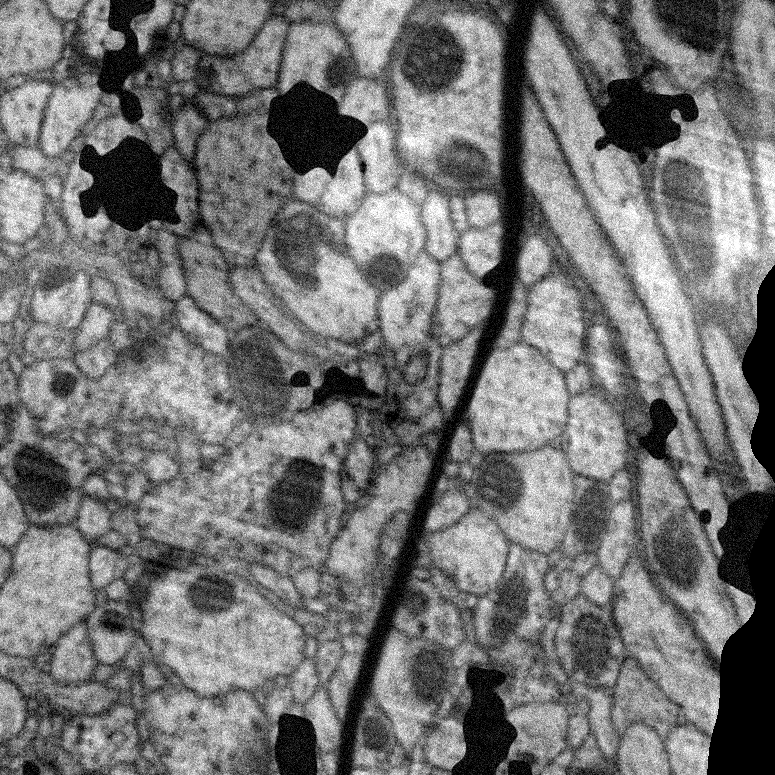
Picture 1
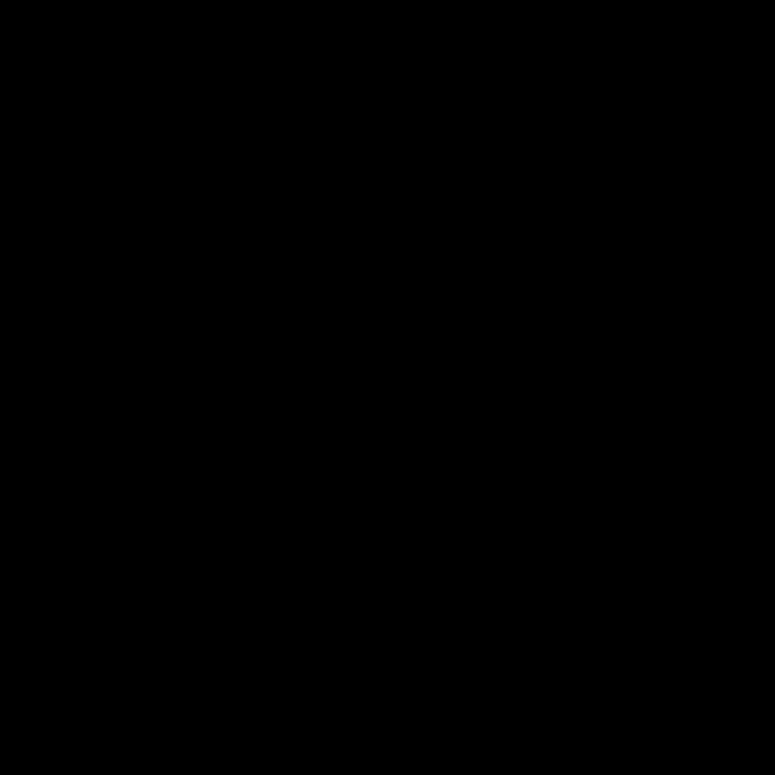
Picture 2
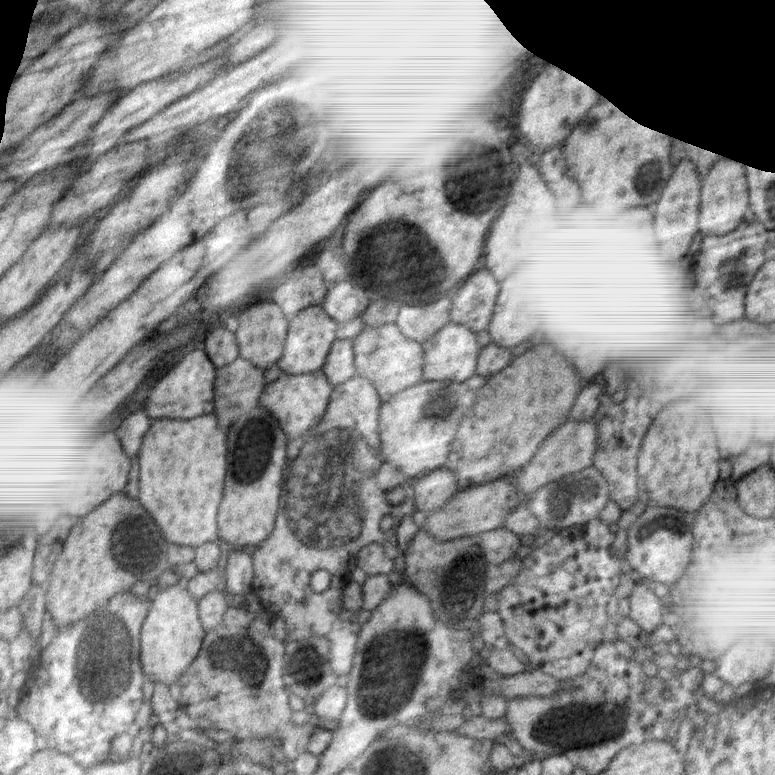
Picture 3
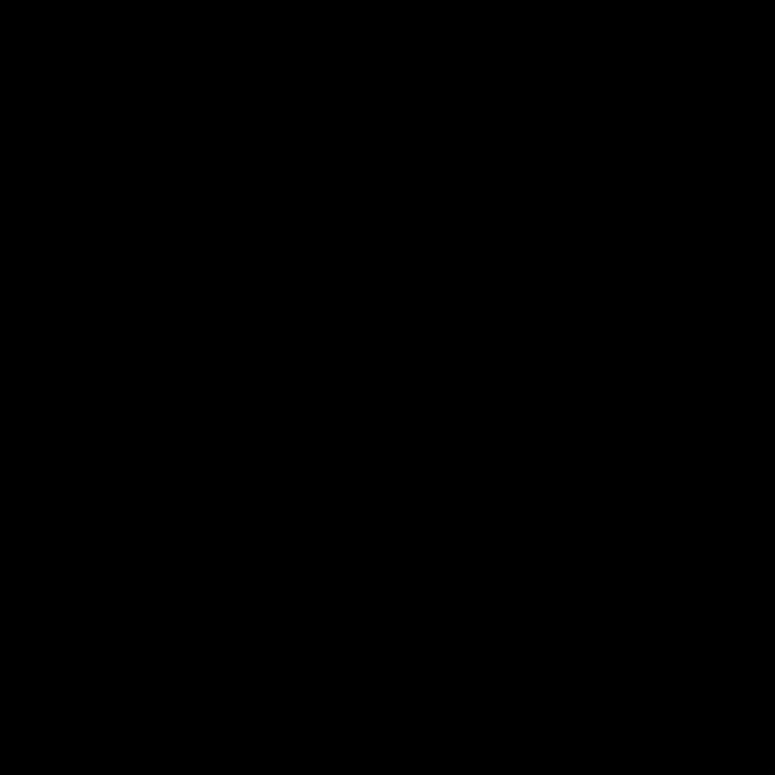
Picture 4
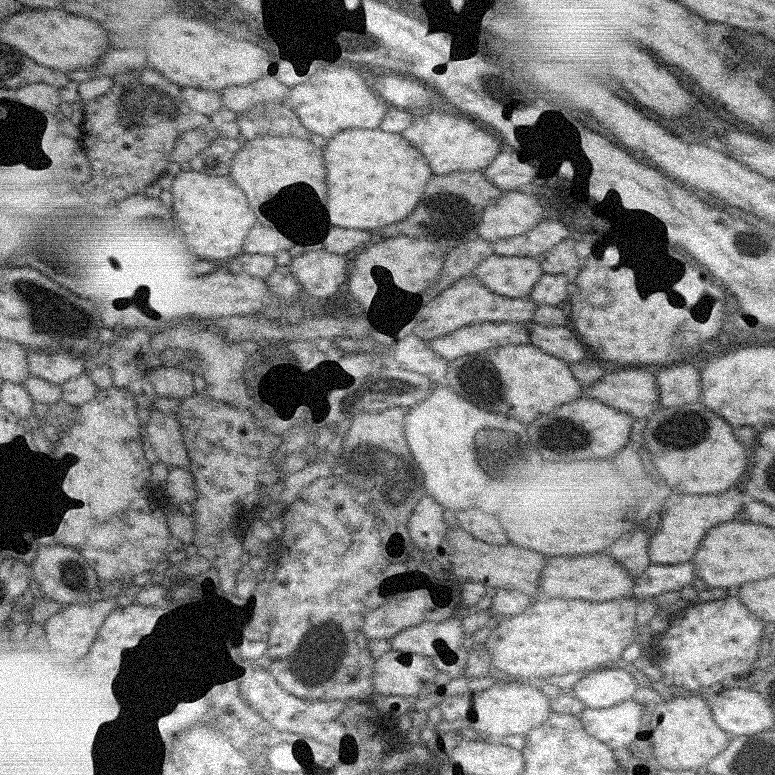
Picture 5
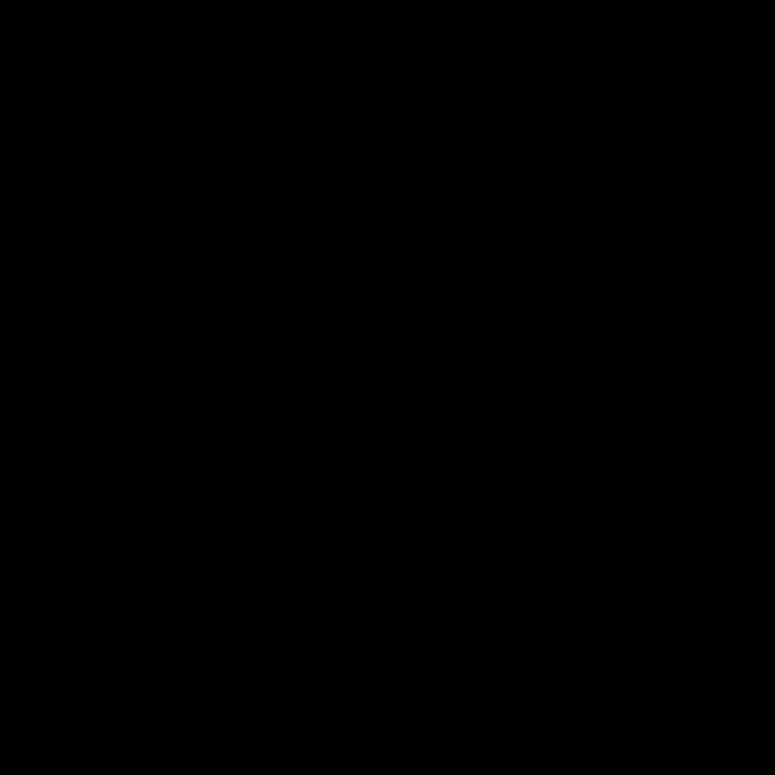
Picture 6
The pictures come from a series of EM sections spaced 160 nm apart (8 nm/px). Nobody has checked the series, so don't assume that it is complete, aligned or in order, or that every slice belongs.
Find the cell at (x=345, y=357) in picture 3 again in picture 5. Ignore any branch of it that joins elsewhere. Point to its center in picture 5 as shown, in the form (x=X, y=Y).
(x=560, y=341)

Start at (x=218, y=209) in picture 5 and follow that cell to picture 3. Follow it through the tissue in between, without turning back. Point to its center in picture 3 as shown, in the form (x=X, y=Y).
(x=172, y=636)

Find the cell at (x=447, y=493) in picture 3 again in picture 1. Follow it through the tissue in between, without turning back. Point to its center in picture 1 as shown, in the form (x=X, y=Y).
(x=247, y=284)

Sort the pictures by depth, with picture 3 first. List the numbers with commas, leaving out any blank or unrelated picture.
3, 1, 5

